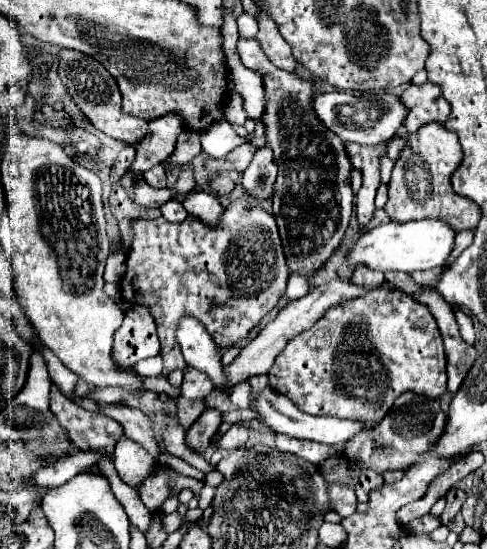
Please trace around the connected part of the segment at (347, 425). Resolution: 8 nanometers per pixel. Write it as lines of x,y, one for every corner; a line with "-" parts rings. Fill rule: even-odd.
265,389
263,393
257,393
255,403
257,403
257,415
261,415
265,419
265,423
273,431
285,433
285,435
295,437
295,439
309,439
309,441
319,441
319,443
327,443
327,445
343,445
355,433
359,433
359,431
363,431
367,427
365,423
359,423
359,421
307,415
307,413
299,411
299,407
295,407
295,403
291,403
285,395
281,395
281,393
273,391
273,389

